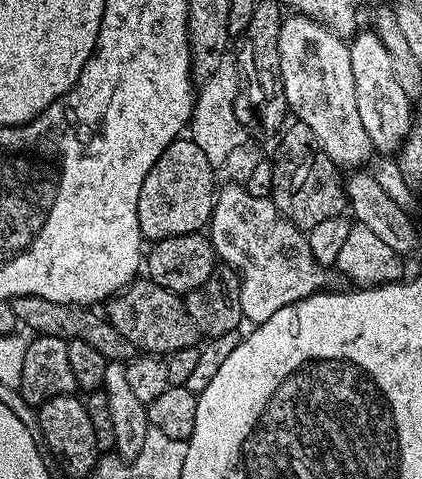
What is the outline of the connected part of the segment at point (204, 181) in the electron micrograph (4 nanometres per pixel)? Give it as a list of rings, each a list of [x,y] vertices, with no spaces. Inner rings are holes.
[[[176,139],[156,159],[152,171],[140,187],[138,222],[143,238],[151,242],[166,237],[188,235],[205,230],[211,224],[216,198],[215,166],[208,163],[208,155],[189,139]],[[183,140],[183,141],[182,141]],[[206,225],[206,228],[204,228]]]

